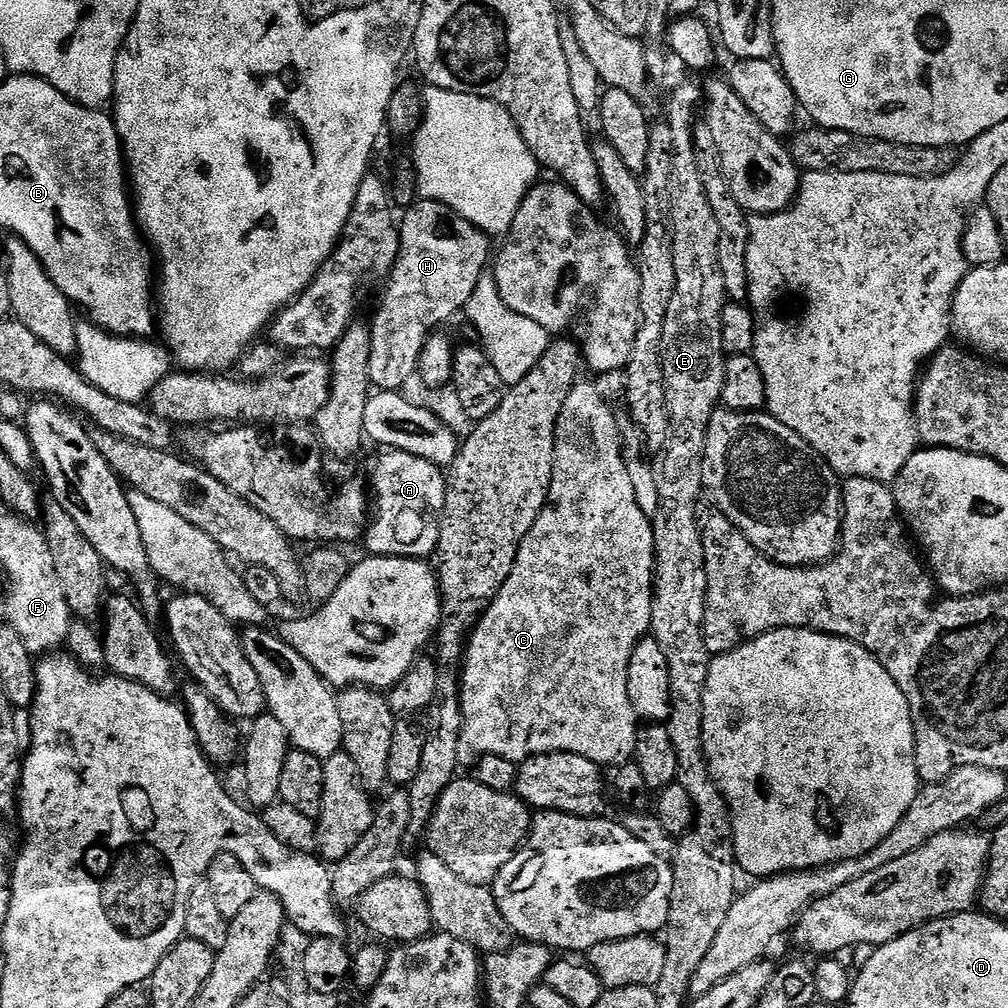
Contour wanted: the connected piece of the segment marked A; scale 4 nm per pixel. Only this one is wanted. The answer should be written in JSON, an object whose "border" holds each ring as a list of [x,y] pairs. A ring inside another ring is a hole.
{"border":[[[391,450],[380,454],[372,468],[370,480],[370,519],[364,529],[362,544],[368,547],[367,555],[398,556],[406,560],[427,561],[438,546],[440,533],[440,512],[444,509],[445,473],[437,466],[425,460],[416,460],[412,454]]]}

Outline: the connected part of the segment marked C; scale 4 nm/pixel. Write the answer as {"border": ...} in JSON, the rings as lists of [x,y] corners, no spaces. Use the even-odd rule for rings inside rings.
{"border":[[[577,383],[572,392],[566,398],[566,406],[562,406],[562,414],[556,423],[556,441],[554,442],[554,470],[552,471],[552,481],[550,482],[550,490],[548,491],[548,505],[542,510],[542,514],[538,514],[538,518],[534,522],[534,526],[530,530],[530,534],[526,534],[526,538],[521,542],[518,550],[518,558],[514,562],[514,566],[510,570],[510,578],[506,578],[506,582],[502,586],[502,590],[493,600],[490,601],[488,609],[484,611],[480,621],[476,623],[476,627],[472,629],[468,643],[464,649],[464,657],[462,659],[462,667],[460,670],[460,710],[461,710],[461,734],[460,746],[466,753],[473,752],[476,756],[497,756],[500,760],[516,760],[515,762],[523,762],[529,760],[532,756],[552,755],[555,752],[565,752],[566,754],[578,754],[590,758],[590,762],[601,766],[619,765],[621,762],[627,761],[629,757],[635,753],[636,742],[638,739],[638,717],[636,711],[630,706],[630,698],[626,690],[626,674],[628,673],[628,659],[630,654],[635,650],[637,644],[649,635],[652,627],[652,586],[654,583],[654,569],[656,567],[656,548],[654,546],[654,538],[652,534],[652,520],[646,513],[640,509],[636,502],[636,490],[632,486],[632,480],[628,474],[628,468],[624,465],[624,460],[620,454],[620,432],[616,429],[616,420],[613,414],[608,410],[607,404],[600,397],[600,392],[592,384]]]}

